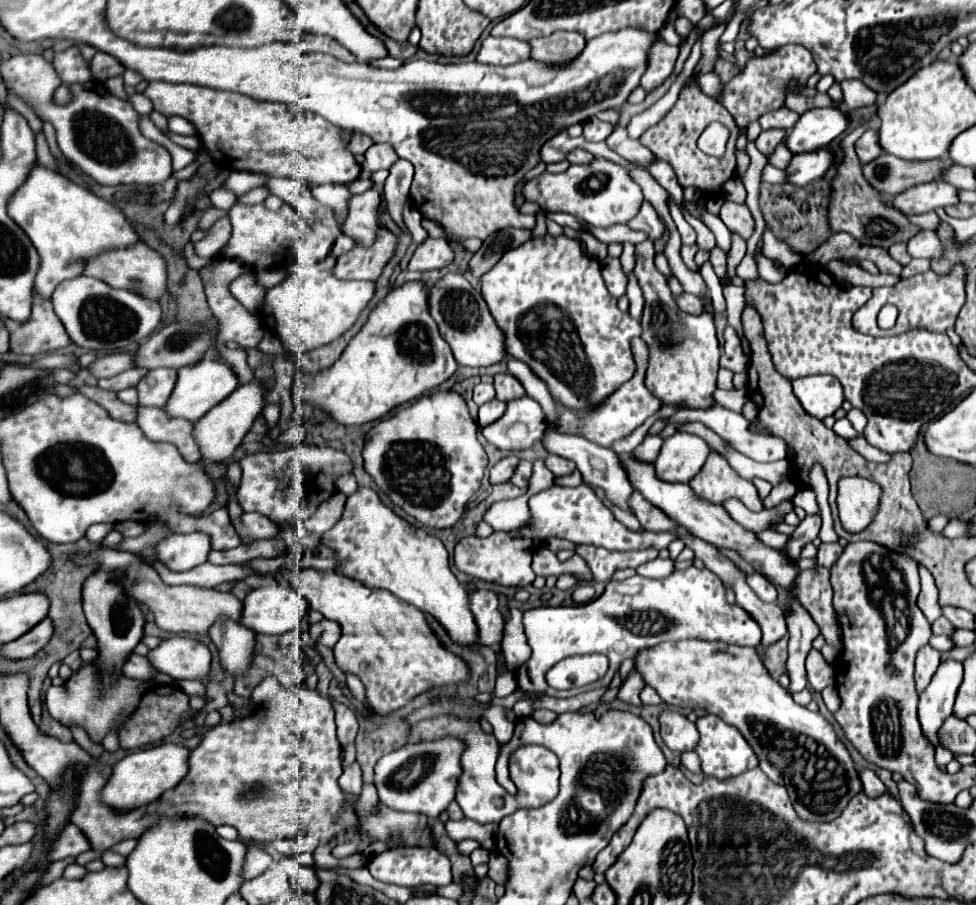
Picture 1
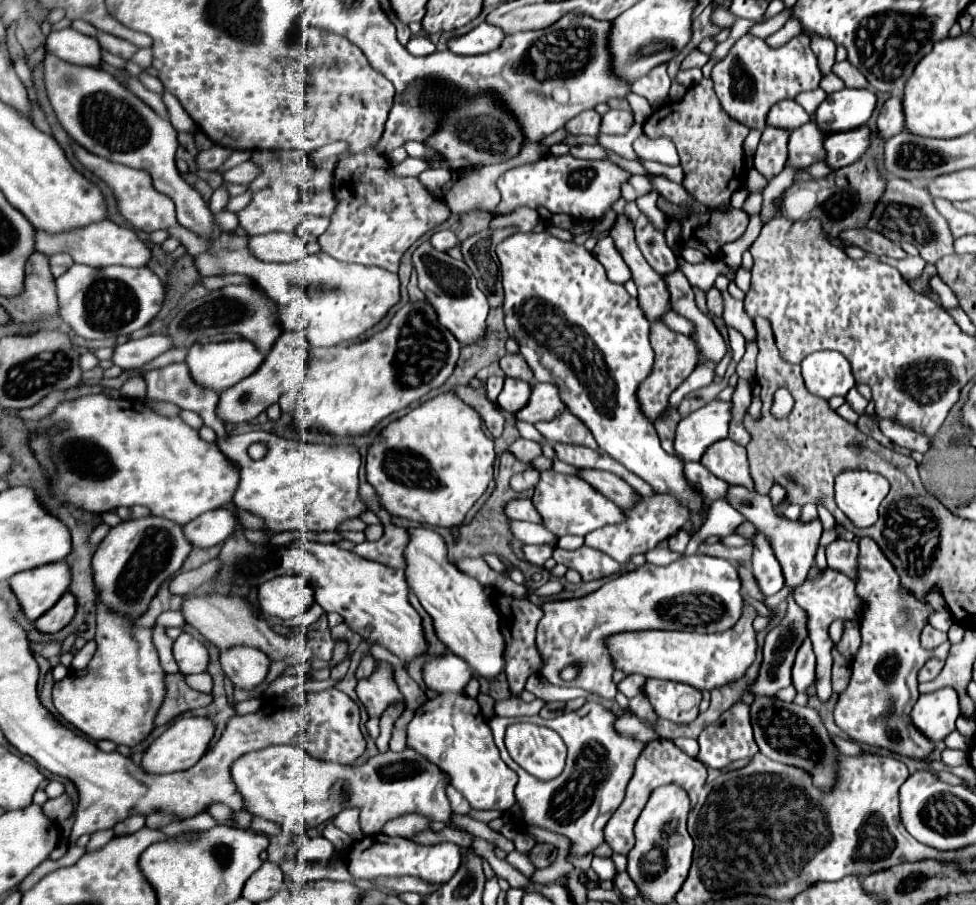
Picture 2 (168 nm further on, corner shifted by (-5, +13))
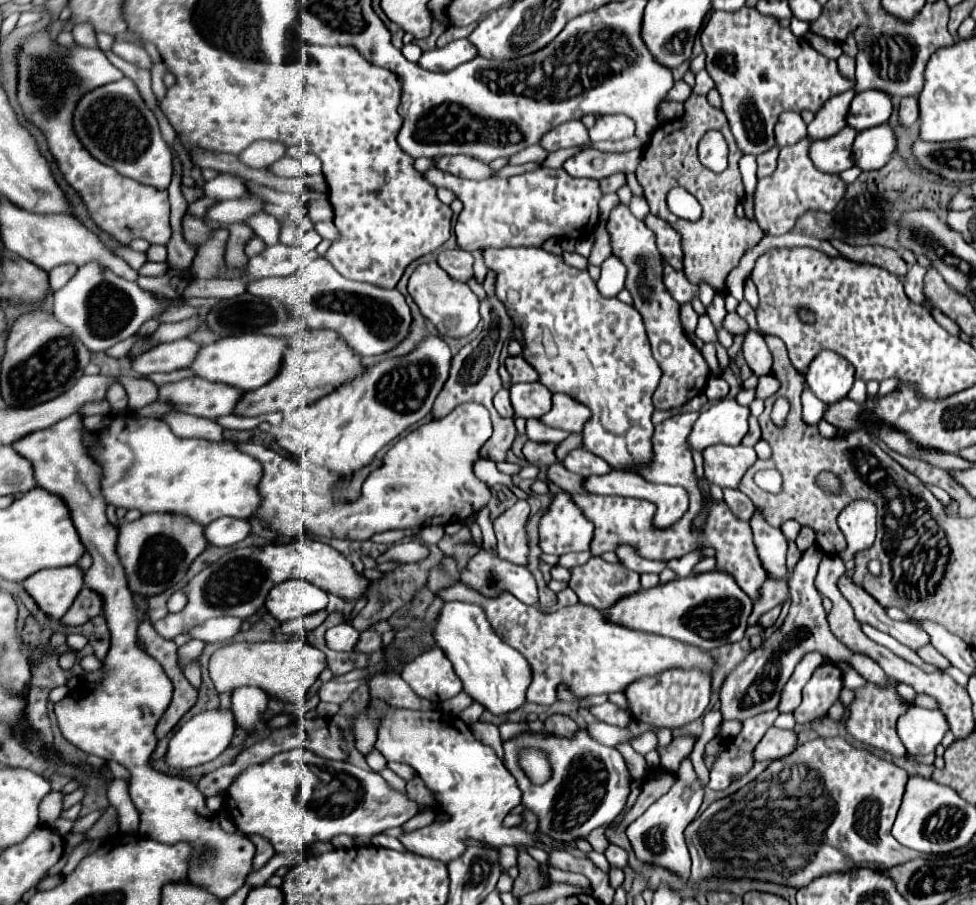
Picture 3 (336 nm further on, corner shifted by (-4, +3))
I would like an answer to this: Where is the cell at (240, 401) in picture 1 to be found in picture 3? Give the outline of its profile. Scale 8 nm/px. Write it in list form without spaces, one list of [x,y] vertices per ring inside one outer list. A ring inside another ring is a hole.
[[[306,331],[290,337],[286,355],[278,375],[266,385],[246,391],[234,407],[234,415],[258,417],[274,411],[294,411],[298,407],[310,405],[312,401],[328,395],[340,383],[352,379],[362,371],[360,357],[334,333],[334,331]]]

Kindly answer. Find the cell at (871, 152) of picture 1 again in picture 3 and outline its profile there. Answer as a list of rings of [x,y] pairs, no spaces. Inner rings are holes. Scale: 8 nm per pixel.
[[[904,97],[898,107],[898,121],[902,127],[910,127],[912,123],[918,121],[918,105],[916,97]]]

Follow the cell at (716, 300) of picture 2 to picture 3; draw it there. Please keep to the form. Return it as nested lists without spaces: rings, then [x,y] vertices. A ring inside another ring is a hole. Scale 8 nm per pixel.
[[[728,313],[724,317],[724,329],[730,331],[730,335],[744,335],[748,331],[748,323],[738,313]]]

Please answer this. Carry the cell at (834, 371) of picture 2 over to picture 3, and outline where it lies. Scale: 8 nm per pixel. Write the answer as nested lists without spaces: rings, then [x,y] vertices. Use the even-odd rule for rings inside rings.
[[[822,351],[808,367],[804,375],[806,383],[810,385],[812,393],[824,401],[840,401],[840,397],[846,397],[854,383],[854,367],[844,361],[840,355],[832,351]]]

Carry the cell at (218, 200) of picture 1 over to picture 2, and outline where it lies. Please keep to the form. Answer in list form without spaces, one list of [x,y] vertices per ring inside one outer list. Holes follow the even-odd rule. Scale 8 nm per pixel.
[[[219,187],[219,189],[215,189],[215,193],[209,199],[209,209],[213,213],[221,213],[221,211],[225,211],[227,203],[229,203],[229,193],[225,191],[225,187]]]

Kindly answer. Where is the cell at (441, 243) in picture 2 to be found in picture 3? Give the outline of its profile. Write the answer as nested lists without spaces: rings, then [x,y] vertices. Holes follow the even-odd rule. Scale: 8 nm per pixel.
[[[538,167],[536,171],[514,175],[506,179],[484,179],[470,181],[450,173],[428,169],[422,173],[434,187],[446,187],[456,193],[464,203],[462,215],[456,221],[456,239],[460,249],[444,249],[438,253],[438,265],[458,281],[468,281],[472,271],[472,249],[486,247],[540,247],[548,237],[558,239],[582,239],[590,235],[590,229],[598,223],[598,201],[602,199],[600,183],[596,179],[576,179],[564,169]]]

